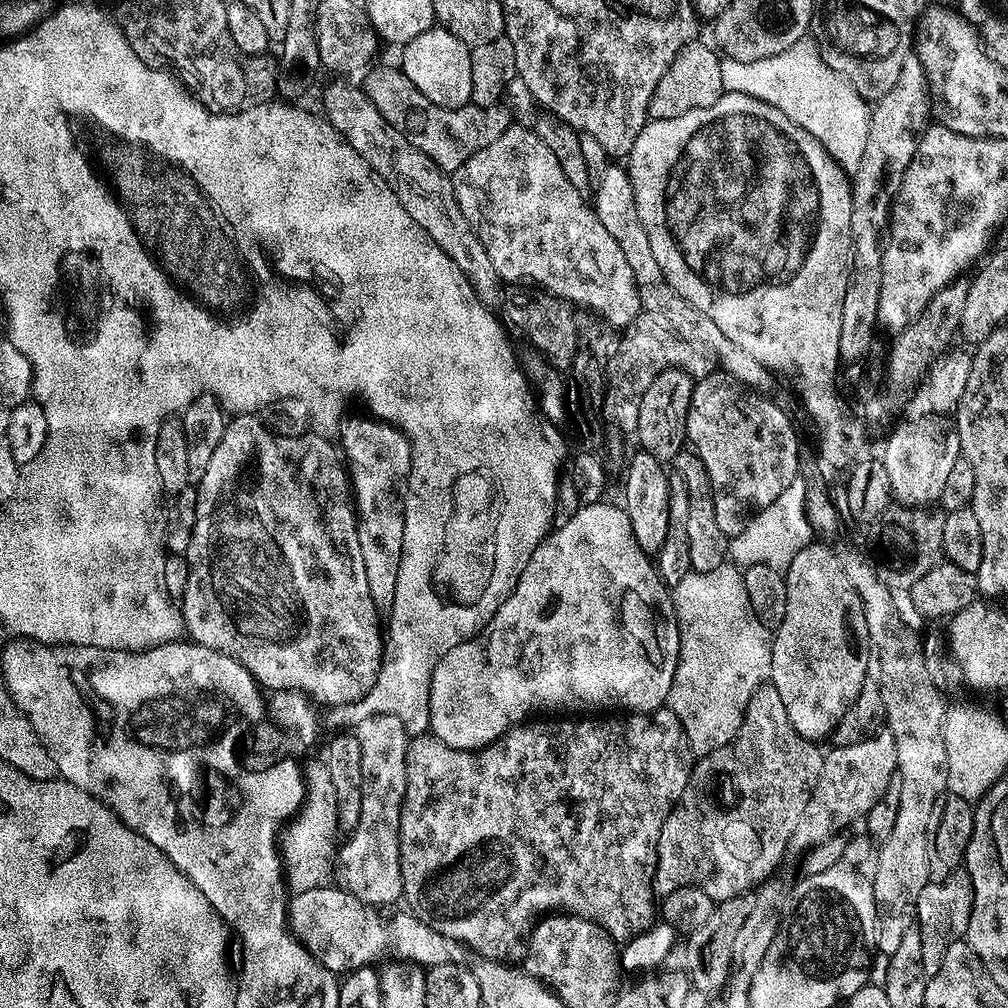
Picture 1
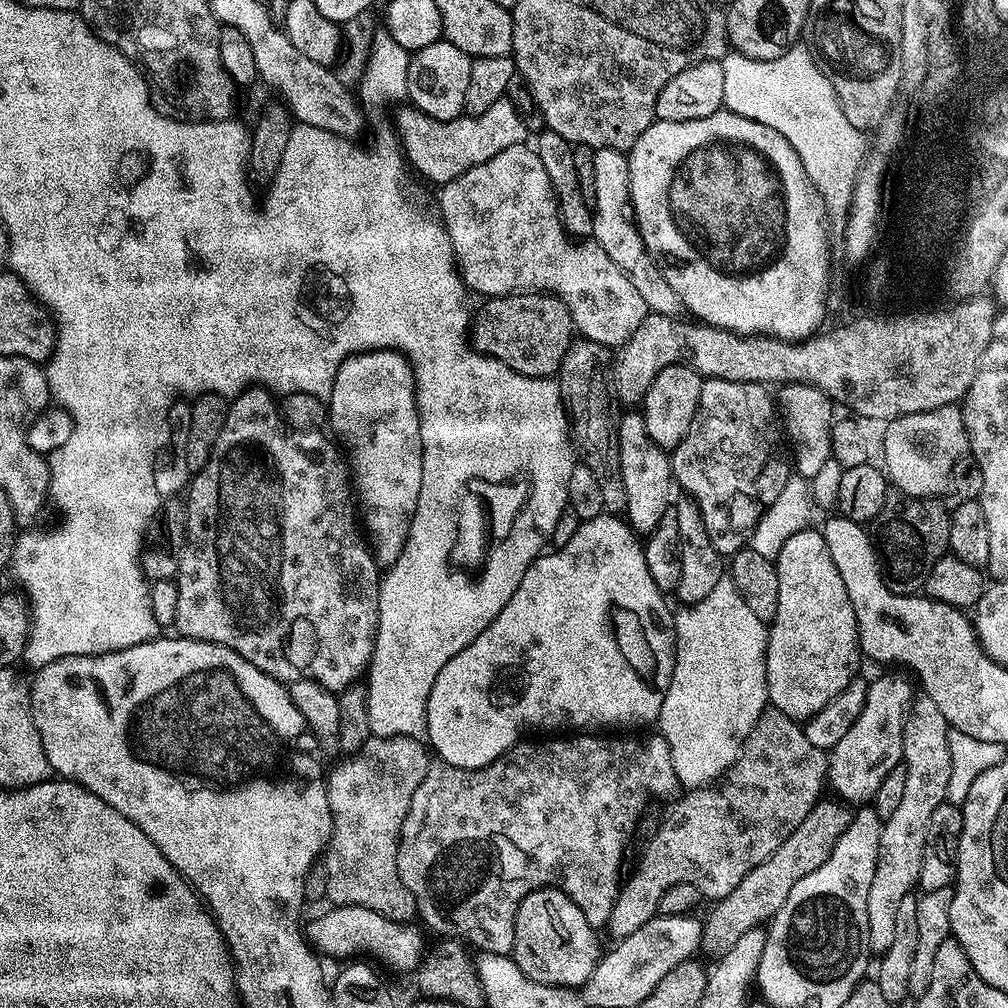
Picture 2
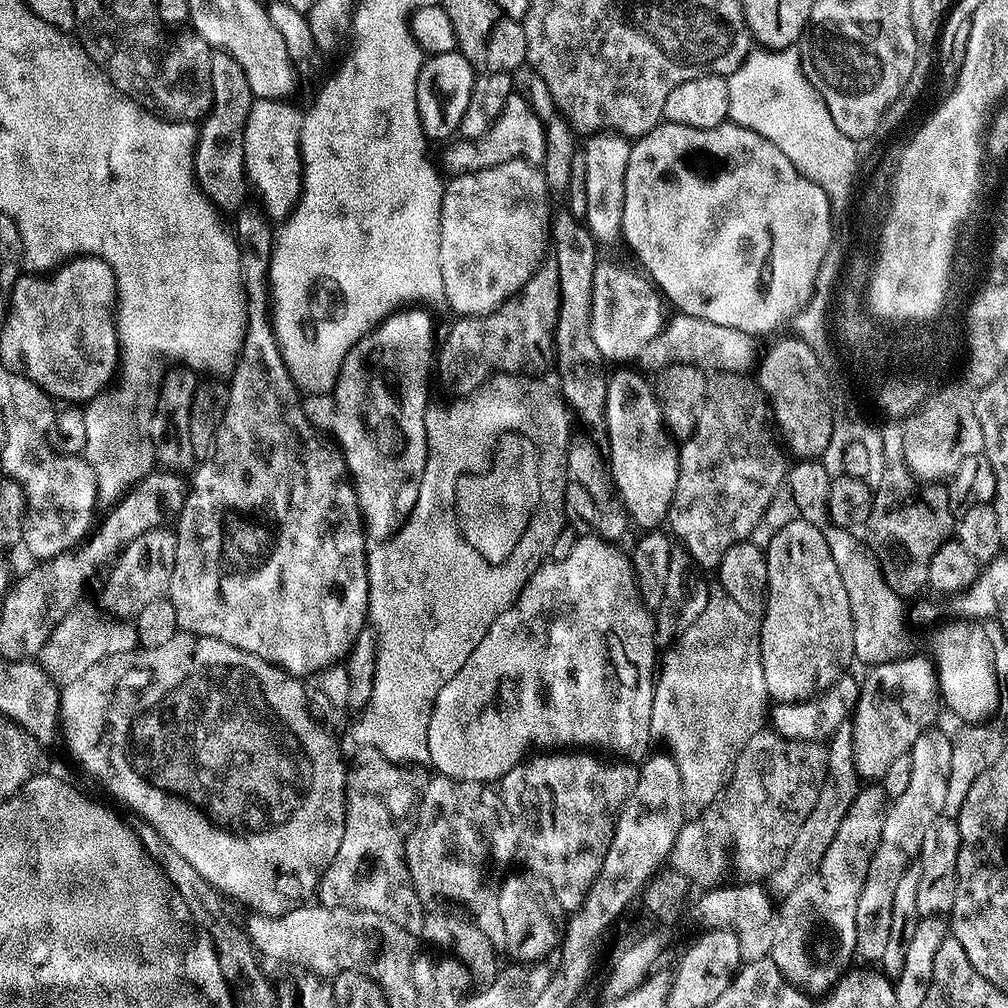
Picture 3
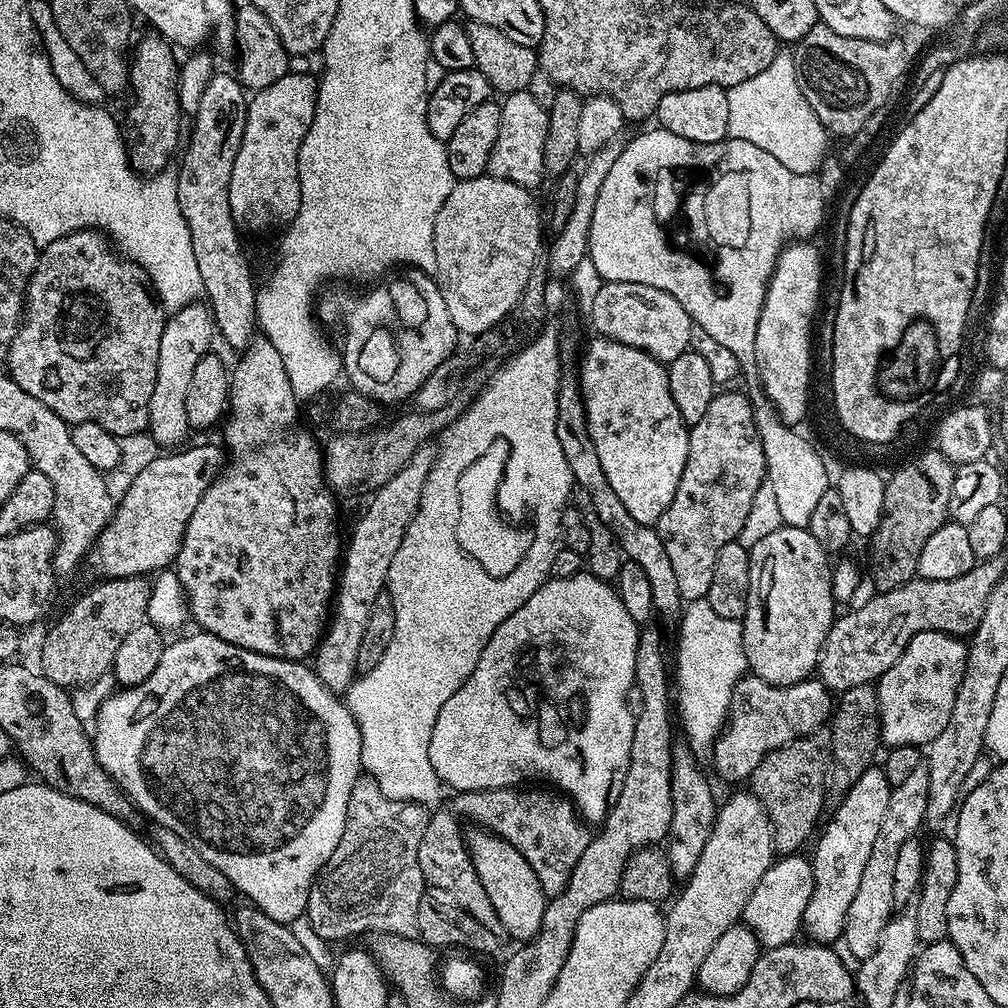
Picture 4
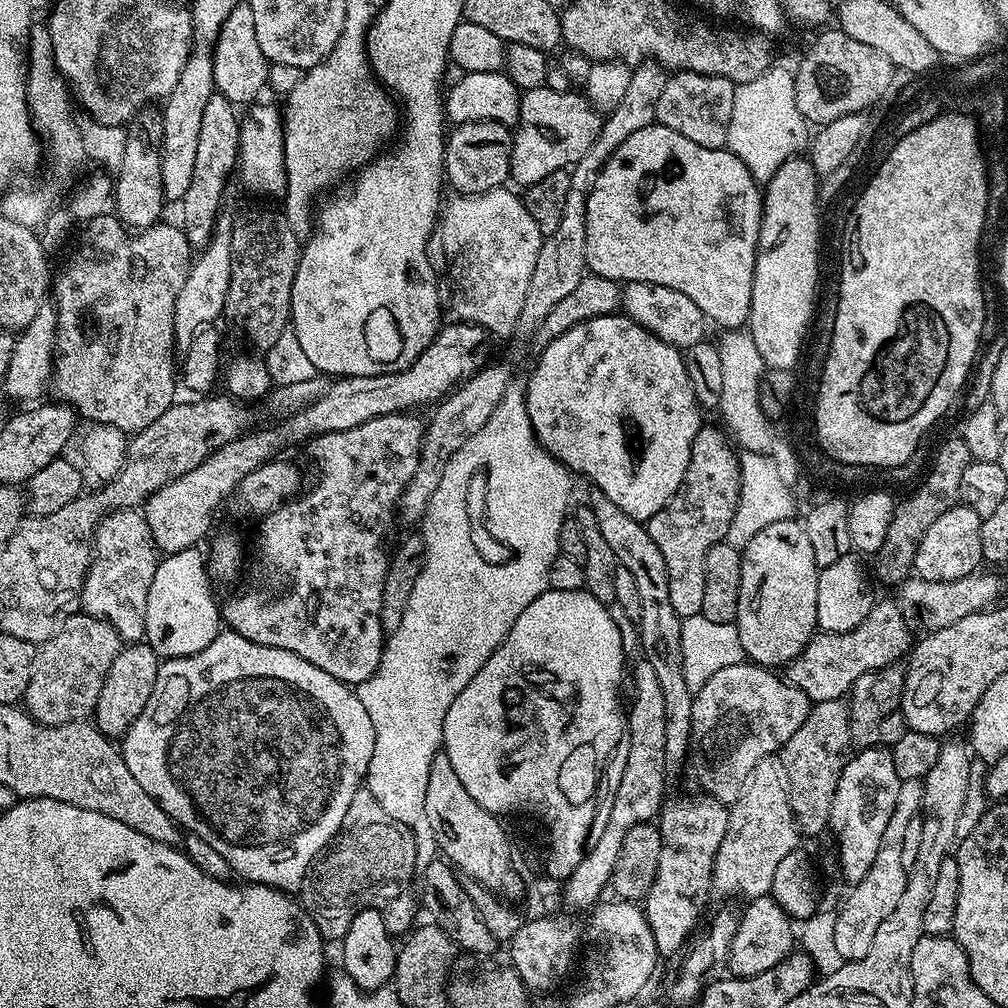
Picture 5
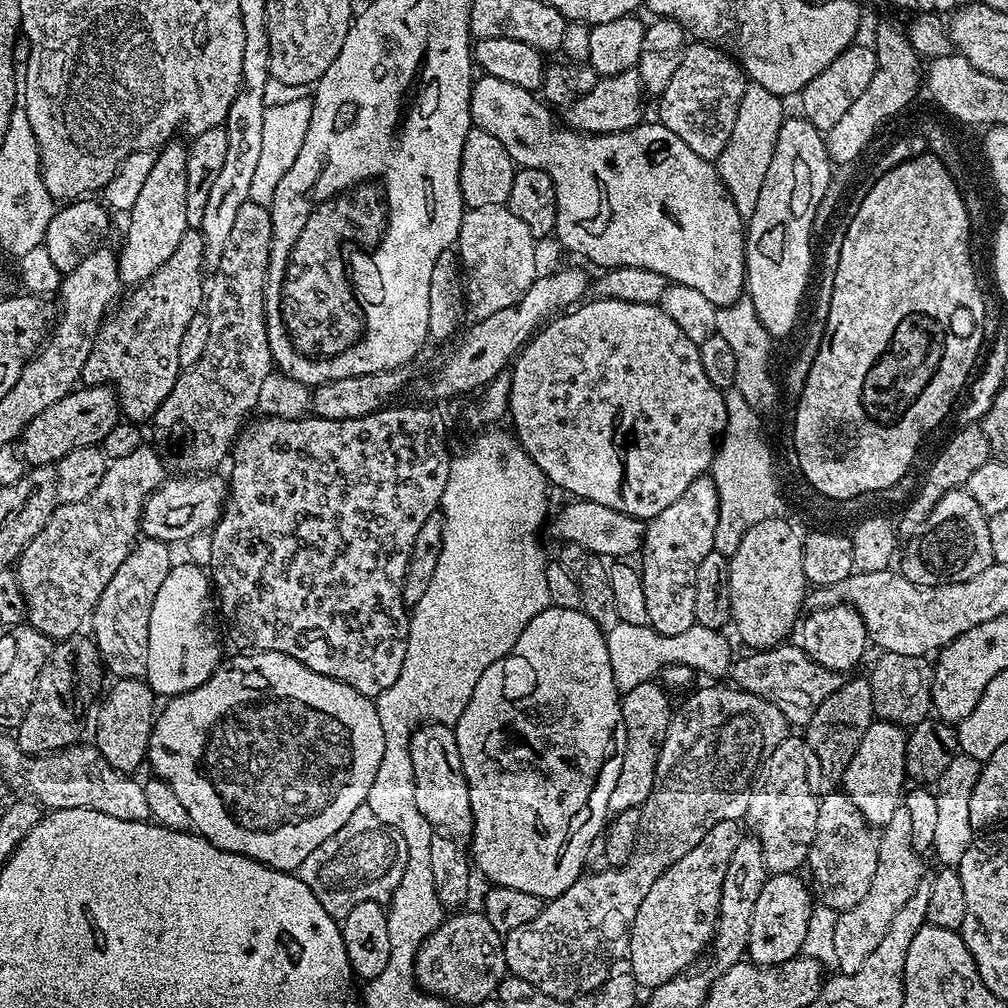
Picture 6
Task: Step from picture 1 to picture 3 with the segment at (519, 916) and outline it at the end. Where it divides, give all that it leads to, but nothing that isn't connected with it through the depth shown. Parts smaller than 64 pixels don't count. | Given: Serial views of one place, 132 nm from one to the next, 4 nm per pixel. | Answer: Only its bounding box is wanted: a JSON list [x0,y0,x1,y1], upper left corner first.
[404,750,640,950]

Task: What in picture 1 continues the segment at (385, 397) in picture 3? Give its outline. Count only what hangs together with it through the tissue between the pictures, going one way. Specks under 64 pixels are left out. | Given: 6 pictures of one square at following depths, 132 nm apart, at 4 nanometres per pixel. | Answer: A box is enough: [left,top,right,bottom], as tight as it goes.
[338,418,412,614]

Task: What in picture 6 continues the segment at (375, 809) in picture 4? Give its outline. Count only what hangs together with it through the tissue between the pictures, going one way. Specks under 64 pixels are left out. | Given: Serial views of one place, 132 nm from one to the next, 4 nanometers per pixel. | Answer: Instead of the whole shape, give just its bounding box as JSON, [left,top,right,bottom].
[298,803,407,922]

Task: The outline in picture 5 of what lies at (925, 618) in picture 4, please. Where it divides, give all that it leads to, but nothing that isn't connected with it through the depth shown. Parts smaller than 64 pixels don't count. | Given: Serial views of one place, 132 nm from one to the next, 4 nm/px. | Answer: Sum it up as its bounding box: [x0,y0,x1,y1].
[787,599,910,701]

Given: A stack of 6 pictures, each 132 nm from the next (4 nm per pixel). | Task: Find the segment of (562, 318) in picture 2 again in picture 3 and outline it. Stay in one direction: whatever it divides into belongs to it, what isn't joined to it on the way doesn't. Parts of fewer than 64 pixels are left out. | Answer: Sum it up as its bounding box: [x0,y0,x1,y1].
[434,258,558,398]

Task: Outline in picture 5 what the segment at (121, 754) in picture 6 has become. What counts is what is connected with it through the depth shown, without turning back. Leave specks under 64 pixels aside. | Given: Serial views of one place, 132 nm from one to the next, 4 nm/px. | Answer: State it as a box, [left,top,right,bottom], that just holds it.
[94,642,161,738]

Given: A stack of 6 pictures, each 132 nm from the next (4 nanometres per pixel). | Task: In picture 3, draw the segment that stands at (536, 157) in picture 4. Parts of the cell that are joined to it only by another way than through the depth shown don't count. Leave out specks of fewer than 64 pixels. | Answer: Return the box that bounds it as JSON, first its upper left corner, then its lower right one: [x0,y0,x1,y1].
[443,94,546,176]

